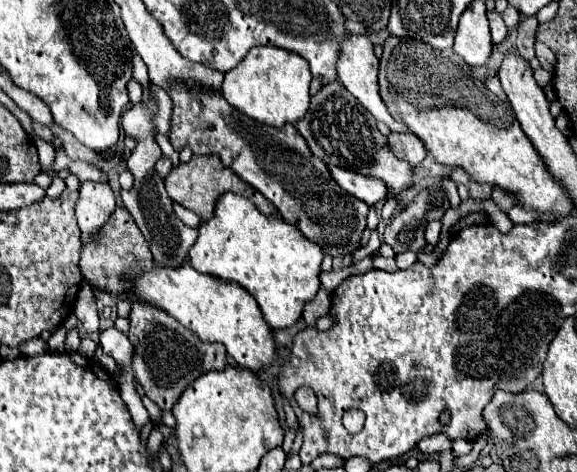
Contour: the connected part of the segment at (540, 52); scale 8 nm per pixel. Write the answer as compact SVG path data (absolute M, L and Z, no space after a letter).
M535 43L535 57L539 59L539 63L541 63L541 67L543 69L547 69L549 73L553 73L553 65L555 65L555 55L553 55L553 51L549 49L549 47L545 47L543 43Z

